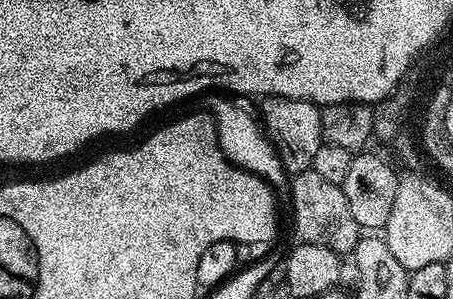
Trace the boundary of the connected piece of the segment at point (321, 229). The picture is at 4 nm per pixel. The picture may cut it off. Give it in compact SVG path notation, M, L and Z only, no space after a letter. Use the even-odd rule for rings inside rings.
M305 170L293 175L290 183L290 206L294 210L294 230L301 241L308 244L324 244L332 252L346 256L354 249L360 237L360 228L352 220L352 211L341 186L324 180L315 170Z

